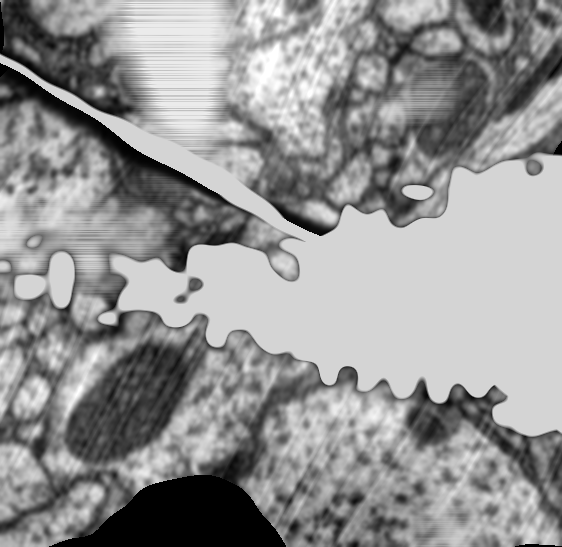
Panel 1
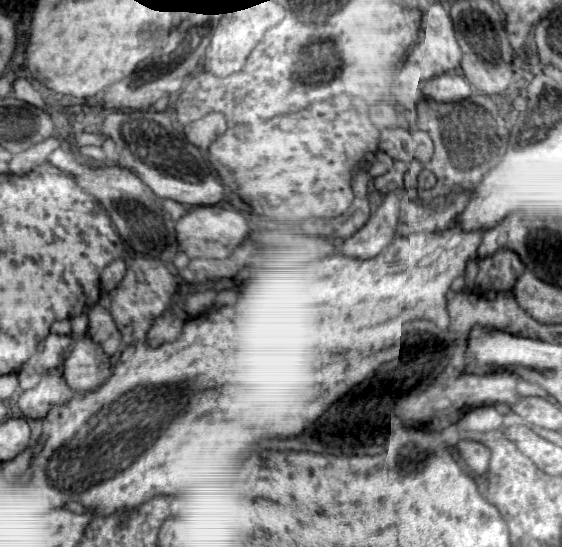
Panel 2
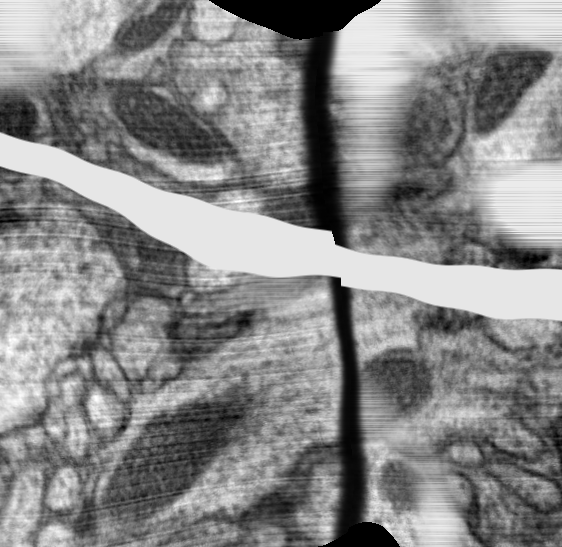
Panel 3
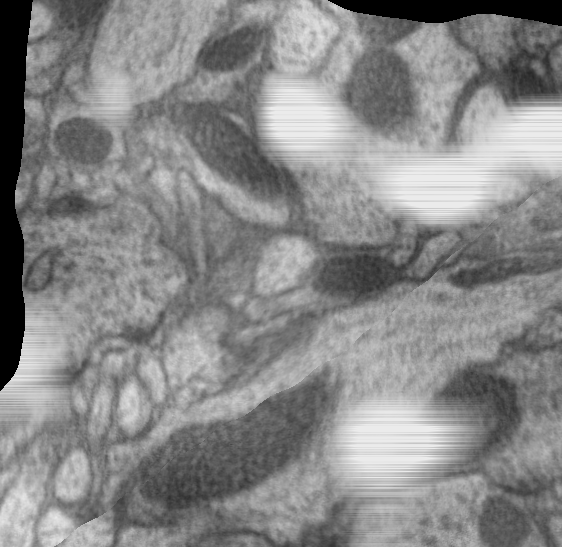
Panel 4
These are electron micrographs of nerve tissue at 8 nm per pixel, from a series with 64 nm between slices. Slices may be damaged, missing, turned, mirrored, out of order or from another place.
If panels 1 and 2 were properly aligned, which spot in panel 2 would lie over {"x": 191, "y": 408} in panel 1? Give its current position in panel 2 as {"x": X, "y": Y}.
{"x": 169, "y": 440}

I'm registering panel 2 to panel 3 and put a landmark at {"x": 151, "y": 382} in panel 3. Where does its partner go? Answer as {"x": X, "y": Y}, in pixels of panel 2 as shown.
{"x": 147, "y": 345}

